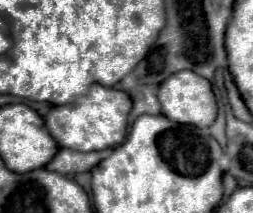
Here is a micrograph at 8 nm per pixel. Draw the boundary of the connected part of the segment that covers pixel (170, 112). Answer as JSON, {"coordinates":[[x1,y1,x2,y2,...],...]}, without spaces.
{"coordinates":[[191,70,171,74,159,88,159,102,163,114,173,122,209,128,217,118,217,102,209,80]]}

